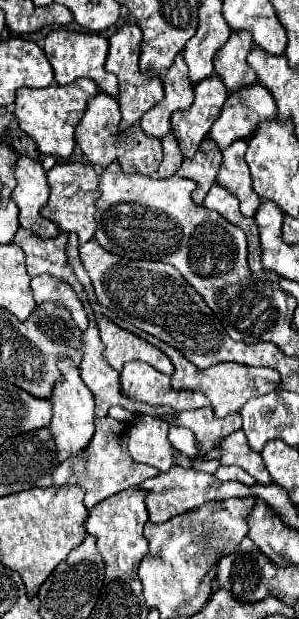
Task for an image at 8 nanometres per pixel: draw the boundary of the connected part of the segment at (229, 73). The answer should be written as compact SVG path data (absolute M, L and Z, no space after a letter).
M231 33L227 43L217 51L213 59L215 75L219 75L219 79L231 93L257 81L255 73L247 65L247 55L251 53L251 49L251 35Z

